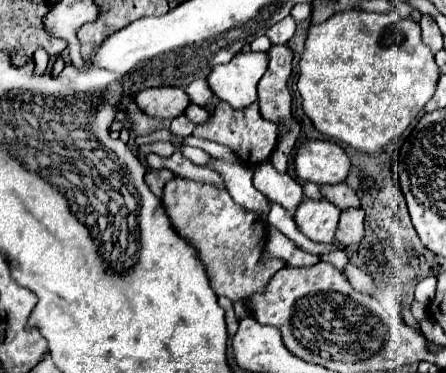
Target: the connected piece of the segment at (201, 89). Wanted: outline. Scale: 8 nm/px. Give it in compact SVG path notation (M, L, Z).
M196 79L196 81L192 81L192 83L186 87L186 93L190 95L192 103L196 103L196 105L200 105L200 107L206 107L206 105L214 99L214 93L212 93L212 89L208 87L206 79Z

